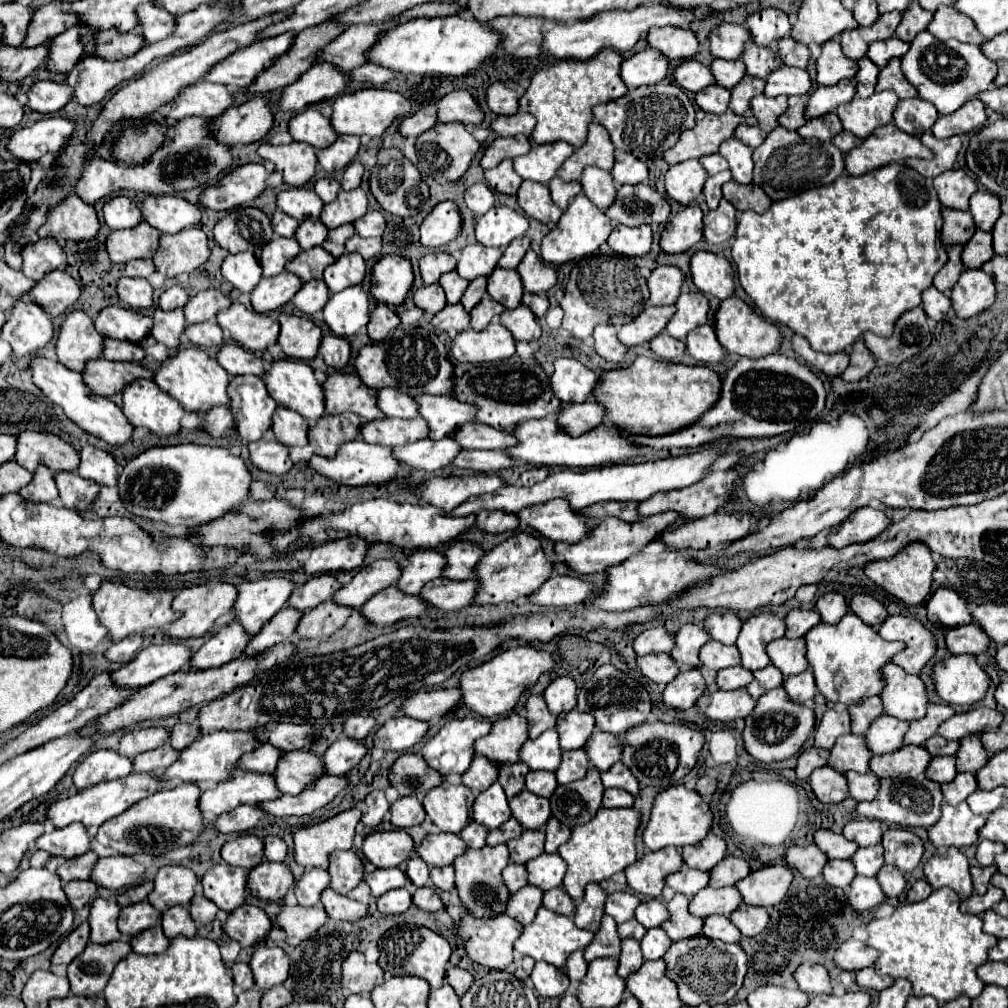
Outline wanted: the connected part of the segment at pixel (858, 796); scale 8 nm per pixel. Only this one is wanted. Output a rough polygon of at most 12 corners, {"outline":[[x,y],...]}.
{"outline":[[848,772],[850,796],[858,802],[878,794],[880,778],[872,772]]}

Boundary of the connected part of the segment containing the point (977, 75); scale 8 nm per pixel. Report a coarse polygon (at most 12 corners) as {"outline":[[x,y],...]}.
{"outline":[[920,32],[902,72],[952,114],[992,86],[980,46]]}

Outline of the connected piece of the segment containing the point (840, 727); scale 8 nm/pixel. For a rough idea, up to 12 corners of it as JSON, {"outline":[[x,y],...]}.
{"outline":[[848,706],[824,714],[814,746],[830,750],[836,738],[850,732]]}

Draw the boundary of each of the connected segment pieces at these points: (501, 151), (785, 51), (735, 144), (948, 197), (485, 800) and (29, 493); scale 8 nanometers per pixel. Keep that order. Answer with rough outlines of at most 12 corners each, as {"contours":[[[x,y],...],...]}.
{"contours":[[[524,134],[496,138],[484,152],[484,170],[530,152]],[[792,38],[778,40],[786,66],[804,68],[810,50]],[[730,138],[720,156],[738,184],[752,182],[752,148]],[[964,170],[934,178],[942,206],[968,210],[978,184]],[[496,782],[476,798],[474,820],[494,830],[512,818]],[[38,466],[32,482],[20,490],[24,500],[52,502],[58,488],[52,470]]]}

